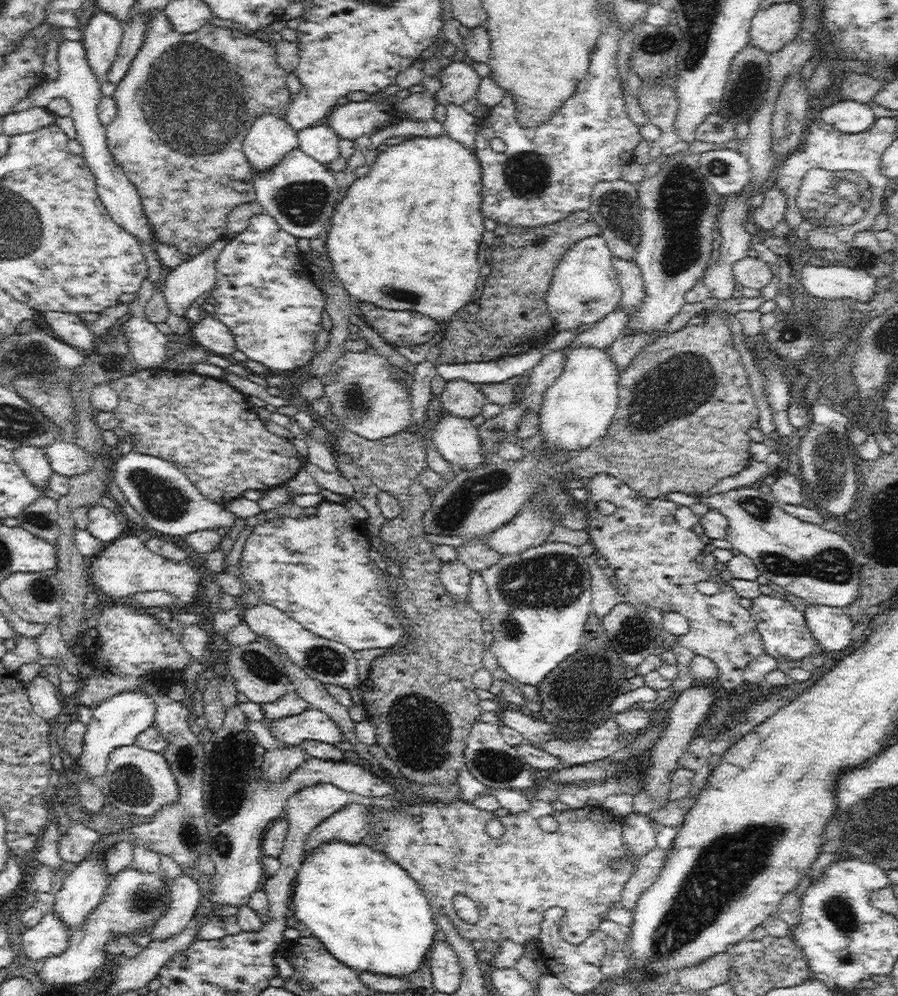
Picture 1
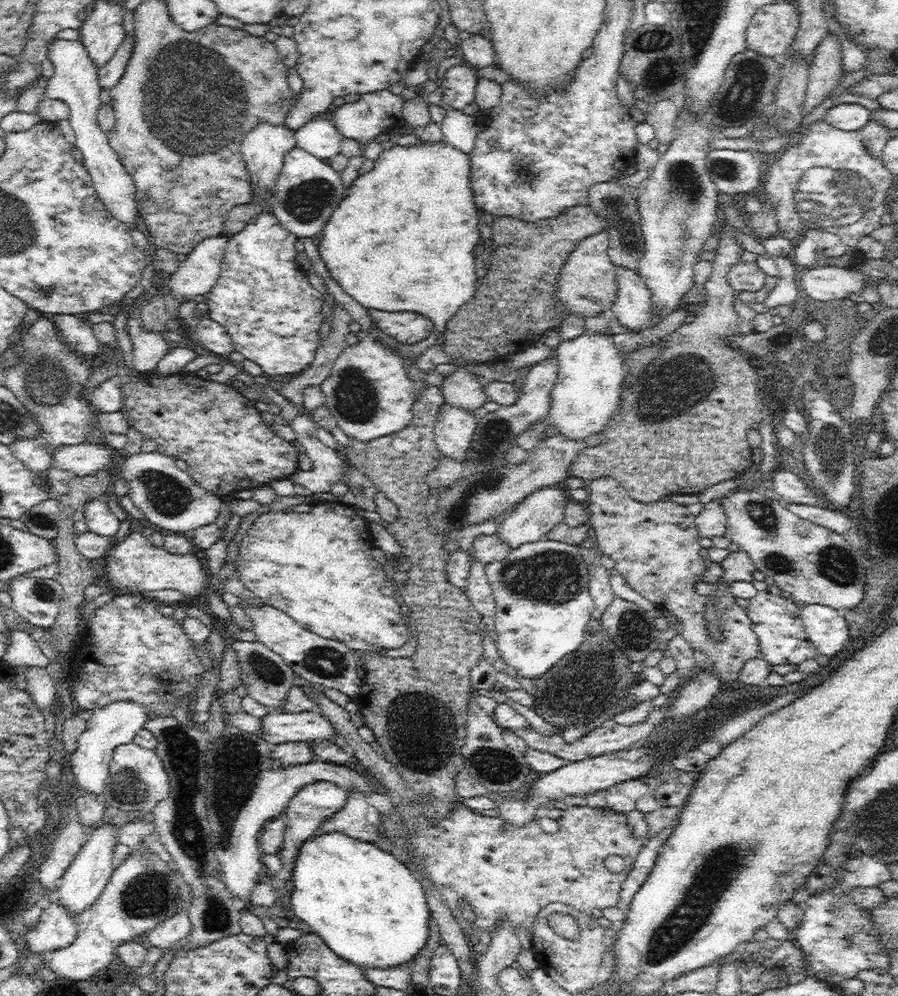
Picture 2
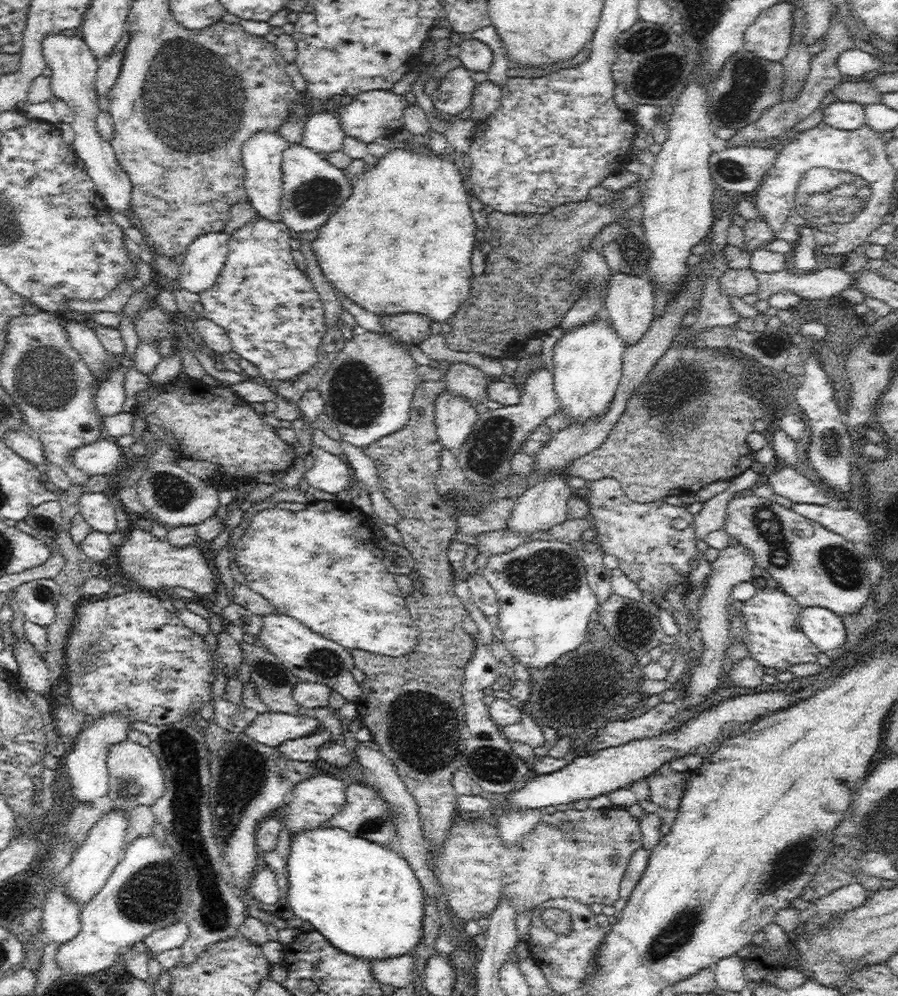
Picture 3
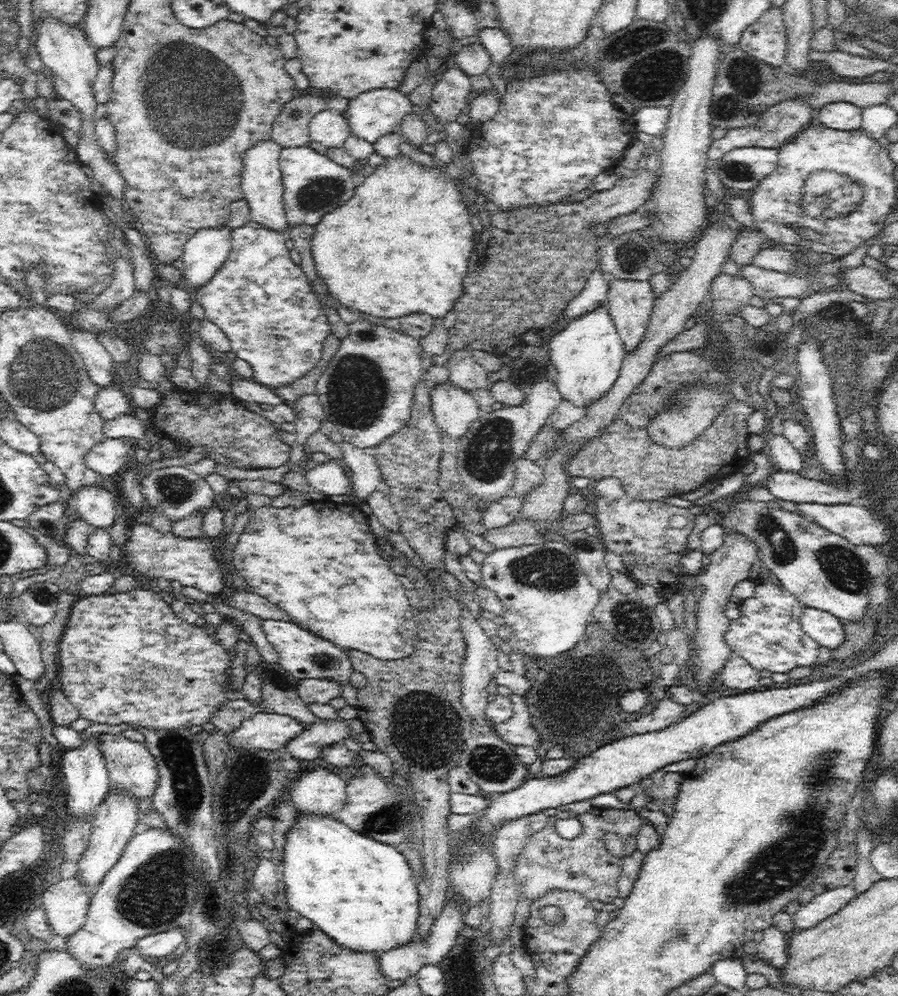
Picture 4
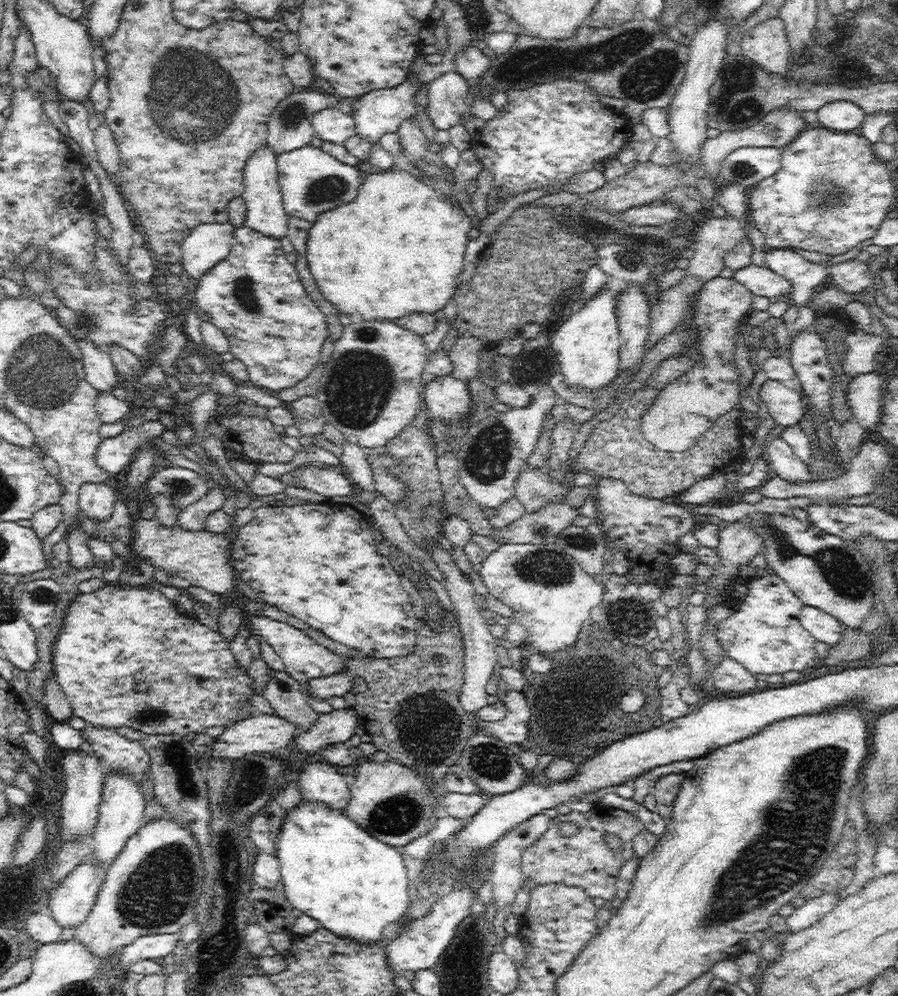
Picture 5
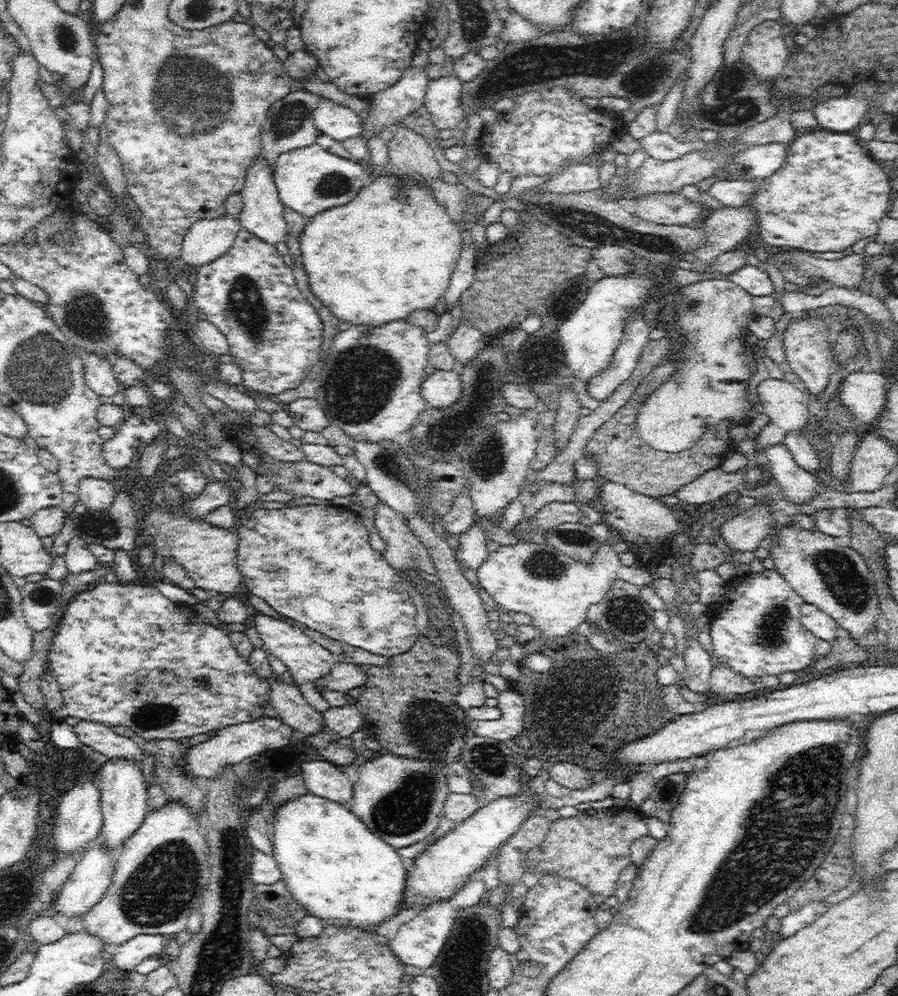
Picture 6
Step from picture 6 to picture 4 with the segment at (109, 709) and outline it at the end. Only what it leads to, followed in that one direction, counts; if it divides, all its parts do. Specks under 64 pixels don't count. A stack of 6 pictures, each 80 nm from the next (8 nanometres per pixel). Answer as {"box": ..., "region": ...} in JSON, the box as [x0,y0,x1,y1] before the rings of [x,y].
{"box":[57,589,231,729],"region":[[[132,589],[126,592],[116,592],[112,590],[100,595],[85,595],[80,597],[70,608],[70,616],[66,624],[66,630],[60,638],[58,644],[58,657],[60,657],[60,667],[57,678],[61,682],[62,692],[69,698],[69,701],[78,709],[80,716],[92,722],[104,724],[130,724],[145,729],[190,729],[191,726],[201,725],[203,722],[211,722],[213,714],[227,701],[224,690],[231,689],[231,659],[224,650],[215,634],[210,635],[206,629],[182,621],[170,609],[170,604],[166,603],[160,592],[152,589]]]}

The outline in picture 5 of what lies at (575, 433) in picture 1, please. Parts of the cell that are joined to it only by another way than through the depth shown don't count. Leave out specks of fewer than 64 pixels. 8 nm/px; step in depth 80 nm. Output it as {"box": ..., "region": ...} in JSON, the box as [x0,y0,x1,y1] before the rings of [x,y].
{"box":[552,288,622,391],"region":[[[604,288],[584,307],[572,315],[552,335],[552,349],[558,355],[561,373],[570,388],[586,388],[597,391],[611,383],[620,365],[620,327],[616,317],[616,298],[622,292]]]}

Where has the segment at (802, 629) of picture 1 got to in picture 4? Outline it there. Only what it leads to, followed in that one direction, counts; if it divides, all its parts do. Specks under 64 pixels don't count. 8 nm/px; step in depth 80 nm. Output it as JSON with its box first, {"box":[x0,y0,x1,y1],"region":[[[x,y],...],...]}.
{"box":[724,578,820,673],"region":[[[772,578],[757,580],[754,586],[754,594],[739,604],[740,616],[730,622],[724,640],[728,643],[732,654],[740,656],[748,661],[748,664],[757,671],[769,670],[770,672],[788,673],[797,666],[812,666],[818,658],[820,645],[812,637],[808,636],[801,627],[800,617],[805,606],[781,583],[774,583]]]}

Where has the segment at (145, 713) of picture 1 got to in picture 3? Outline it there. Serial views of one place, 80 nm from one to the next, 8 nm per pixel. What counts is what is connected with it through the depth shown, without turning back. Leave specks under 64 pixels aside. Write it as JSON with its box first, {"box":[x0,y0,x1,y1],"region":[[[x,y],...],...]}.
{"box":[65,713,130,805],"region":[[[110,713],[100,715],[98,718],[94,719],[94,722],[86,728],[84,731],[80,731],[77,736],[77,741],[74,746],[70,747],[65,754],[66,760],[65,769],[68,777],[70,778],[68,782],[72,784],[72,790],[76,802],[79,804],[89,804],[93,805],[98,798],[107,796],[109,792],[109,771],[107,770],[107,759],[108,750],[114,742],[124,742],[128,739],[128,730],[130,730],[130,719],[126,715],[120,715],[120,713]]]}

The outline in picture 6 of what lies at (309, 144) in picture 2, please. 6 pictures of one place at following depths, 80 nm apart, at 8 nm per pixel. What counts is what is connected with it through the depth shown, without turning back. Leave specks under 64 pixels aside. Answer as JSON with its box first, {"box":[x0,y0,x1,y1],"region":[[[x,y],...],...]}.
{"box":[313,98,363,142],"region":[[[321,98],[314,109],[313,119],[316,128],[330,138],[343,142],[347,138],[362,134],[363,119],[359,114],[329,98]]]}

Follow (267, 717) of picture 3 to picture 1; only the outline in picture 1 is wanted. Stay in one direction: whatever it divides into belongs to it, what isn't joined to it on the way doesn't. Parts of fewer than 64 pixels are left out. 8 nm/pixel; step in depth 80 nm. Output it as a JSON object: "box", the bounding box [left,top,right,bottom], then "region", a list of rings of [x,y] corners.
{"box":[269,707,344,746],"region":[[[312,707],[296,716],[286,716],[286,718],[272,720],[269,726],[272,735],[289,746],[300,746],[306,739],[319,740],[320,742],[327,742],[332,745],[344,740],[344,733],[340,731],[340,727],[334,723],[332,718],[324,713],[324,711]]]}

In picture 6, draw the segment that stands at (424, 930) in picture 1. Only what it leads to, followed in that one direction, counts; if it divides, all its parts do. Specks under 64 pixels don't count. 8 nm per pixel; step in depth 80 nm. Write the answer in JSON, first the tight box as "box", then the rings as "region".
{"box":[269,793,406,932],"region":[[[307,793],[306,795],[294,798],[287,804],[276,808],[269,816],[270,818],[270,833],[273,840],[273,857],[281,870],[283,881],[286,883],[287,889],[290,890],[294,901],[300,903],[304,909],[310,911],[318,918],[326,918],[331,925],[344,925],[344,922],[350,922],[354,928],[359,928],[364,932],[373,932],[374,928],[380,922],[386,922],[393,916],[398,915],[403,908],[404,886],[406,886],[406,872],[402,865],[401,856],[398,855],[398,850],[388,845],[384,840],[374,835],[366,824],[358,818],[351,810],[349,805],[342,805],[338,802]]]}

